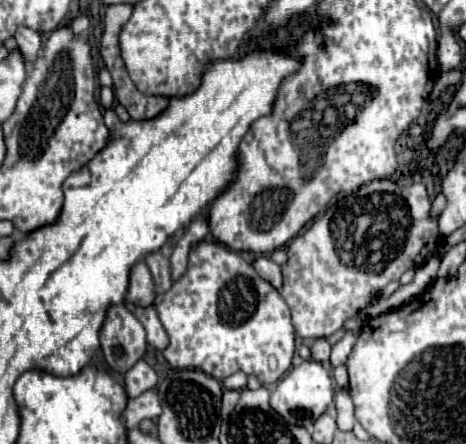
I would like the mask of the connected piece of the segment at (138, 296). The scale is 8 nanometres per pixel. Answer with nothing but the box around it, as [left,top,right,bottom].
[126,260,154,306]

